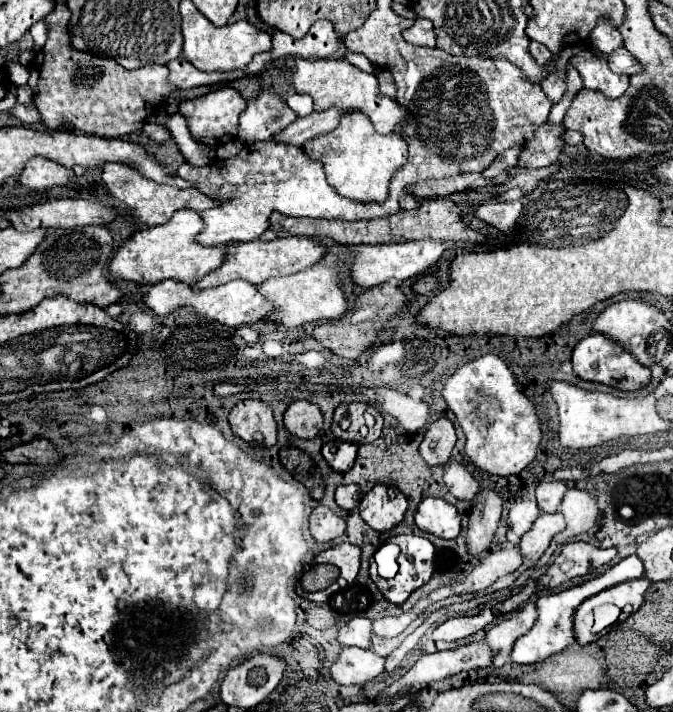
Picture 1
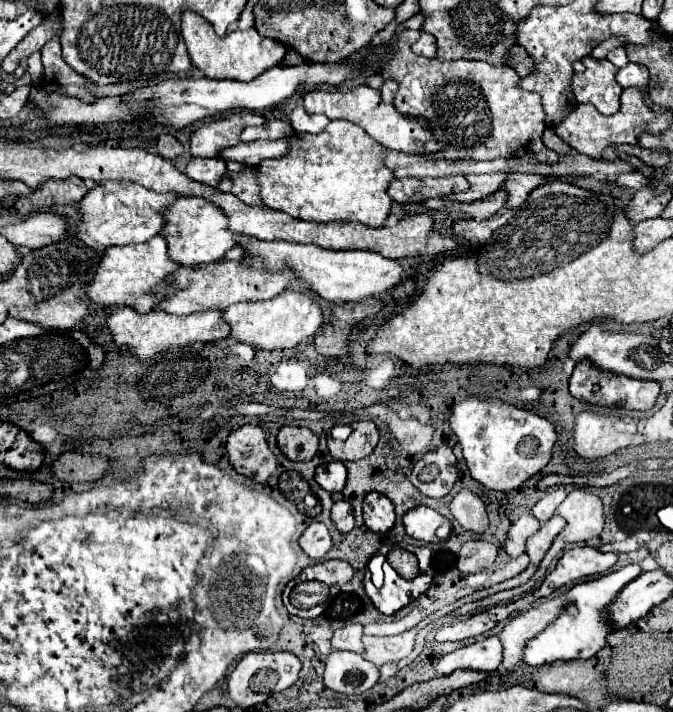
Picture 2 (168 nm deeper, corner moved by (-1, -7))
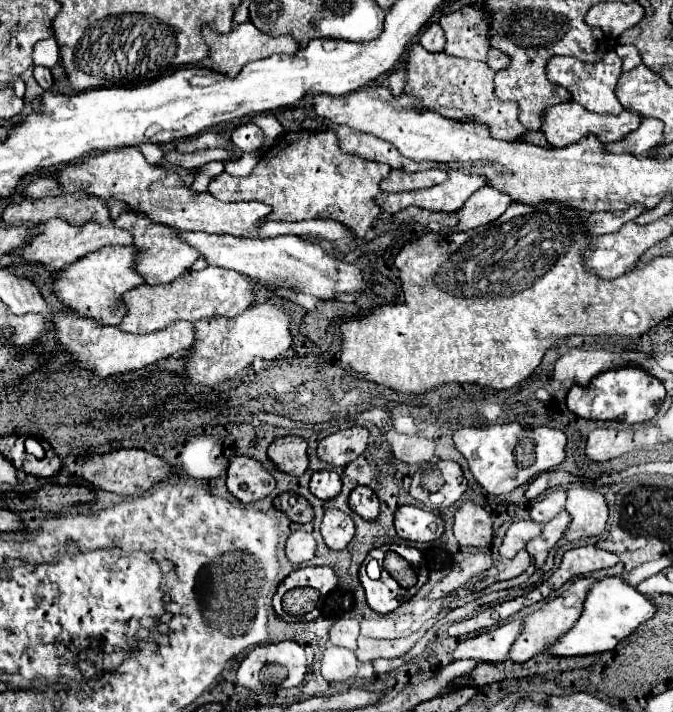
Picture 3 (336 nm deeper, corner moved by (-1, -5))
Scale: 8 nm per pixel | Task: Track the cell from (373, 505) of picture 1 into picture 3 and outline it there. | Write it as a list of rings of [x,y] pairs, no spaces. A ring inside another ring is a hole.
[[[356,487],[350,493],[350,505],[360,517],[370,519],[370,521],[376,519],[380,513],[380,501],[378,501],[376,493],[368,487]]]

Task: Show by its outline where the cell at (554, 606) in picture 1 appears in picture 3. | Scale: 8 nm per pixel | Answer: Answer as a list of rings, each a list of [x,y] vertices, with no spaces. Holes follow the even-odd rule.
[[[618,575],[600,577],[588,589],[584,611],[576,621],[576,625],[568,633],[564,633],[560,639],[556,639],[556,643],[550,643],[544,649],[544,653],[558,655],[558,657],[576,657],[576,655],[596,655],[596,653],[610,651],[618,645],[618,641],[632,635],[640,623],[650,619],[654,611],[656,611],[654,603],[646,599],[642,593],[638,593],[636,587],[628,585],[622,577]]]

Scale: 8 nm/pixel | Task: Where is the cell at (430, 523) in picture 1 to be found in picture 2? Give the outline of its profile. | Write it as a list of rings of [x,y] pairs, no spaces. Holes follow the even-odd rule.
[[[414,507],[404,515],[404,529],[416,541],[438,543],[450,537],[450,521],[430,507]]]

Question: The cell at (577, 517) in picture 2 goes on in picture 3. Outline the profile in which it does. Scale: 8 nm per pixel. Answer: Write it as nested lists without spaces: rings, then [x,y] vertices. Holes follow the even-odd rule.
[[[578,485],[570,487],[564,507],[572,517],[564,533],[566,541],[580,541],[604,533],[608,521],[608,505],[602,493]]]

